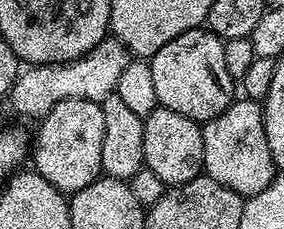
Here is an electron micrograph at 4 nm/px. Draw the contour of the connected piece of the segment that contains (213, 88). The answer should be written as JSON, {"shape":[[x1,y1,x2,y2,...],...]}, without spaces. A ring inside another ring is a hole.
{"shape":[[206,26,177,34,173,42,165,42,161,50,150,56,149,63,153,70,159,107,177,110,177,114,185,114,185,118,200,122,217,118,217,114,221,114,232,104,236,95,236,81,232,80,229,69,225,66,223,41]]}

